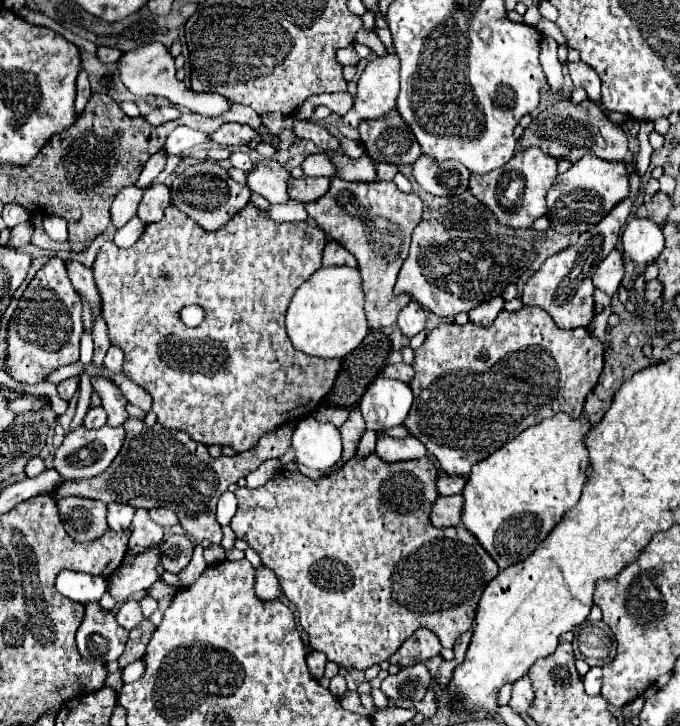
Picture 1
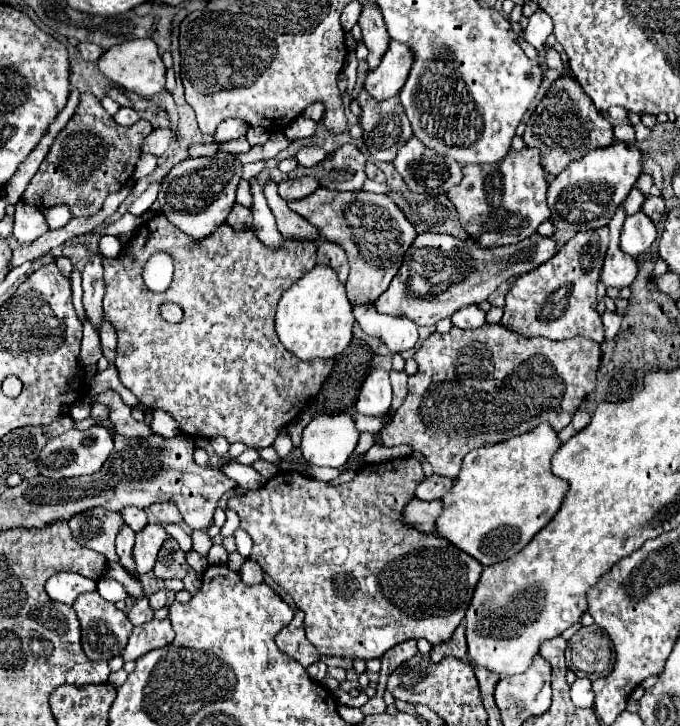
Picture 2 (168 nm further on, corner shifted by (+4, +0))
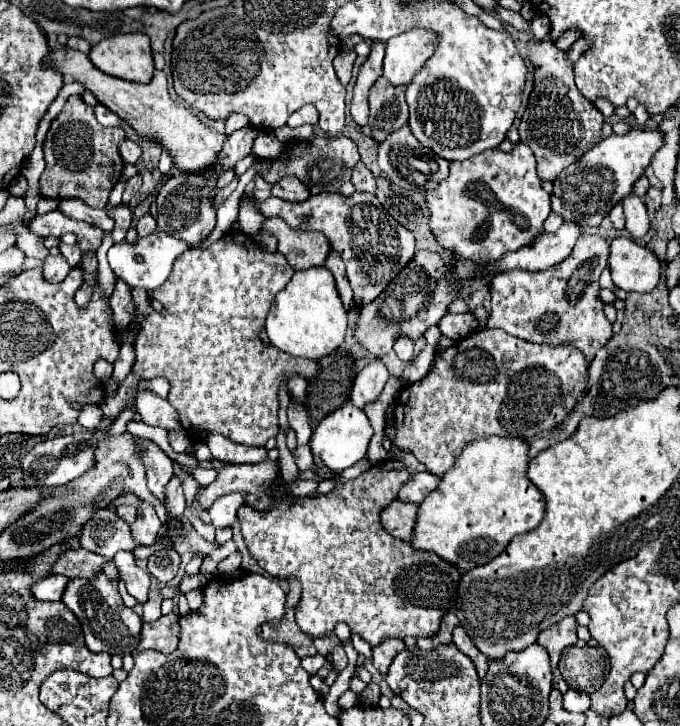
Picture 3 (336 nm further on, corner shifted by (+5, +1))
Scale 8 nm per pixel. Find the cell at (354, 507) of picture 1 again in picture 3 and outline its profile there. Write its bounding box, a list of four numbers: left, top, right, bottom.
[238,459,460,645]

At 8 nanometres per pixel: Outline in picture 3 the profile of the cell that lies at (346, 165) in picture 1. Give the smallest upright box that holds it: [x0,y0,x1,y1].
[258,135,360,195]

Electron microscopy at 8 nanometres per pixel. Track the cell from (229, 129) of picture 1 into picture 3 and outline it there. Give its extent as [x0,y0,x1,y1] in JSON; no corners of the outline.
[226,113,250,135]

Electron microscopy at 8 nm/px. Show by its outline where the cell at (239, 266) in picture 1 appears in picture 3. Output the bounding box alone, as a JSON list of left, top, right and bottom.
[132,233,318,447]

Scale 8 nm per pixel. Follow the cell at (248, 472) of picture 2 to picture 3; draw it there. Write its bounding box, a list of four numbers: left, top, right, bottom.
[182,466,218,487]

